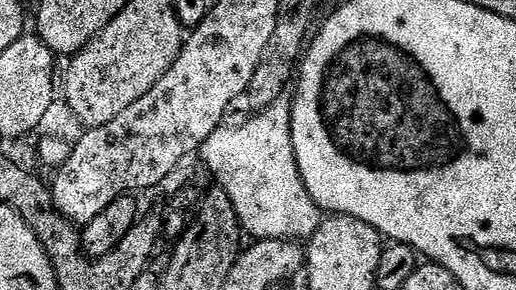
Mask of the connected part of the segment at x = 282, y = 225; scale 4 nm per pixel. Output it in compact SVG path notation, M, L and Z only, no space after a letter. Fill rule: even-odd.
M278 96L269 110L272 119L282 125L269 123L265 127L264 117L257 115L240 127L214 131L205 139L199 155L207 163L206 168L215 173L224 196L239 213L242 228L250 231L254 240L298 250L308 244L317 230L319 215L311 209L305 194L291 135L283 124L289 119L291 97Z

